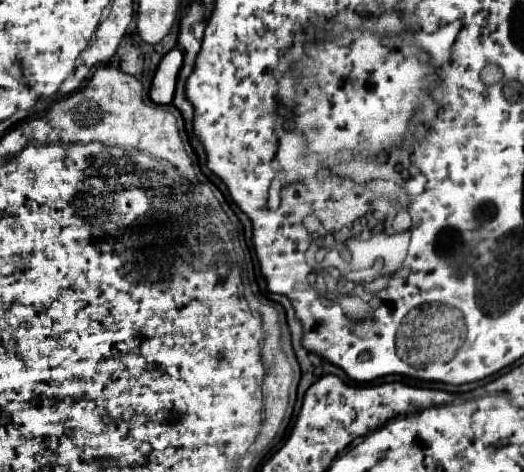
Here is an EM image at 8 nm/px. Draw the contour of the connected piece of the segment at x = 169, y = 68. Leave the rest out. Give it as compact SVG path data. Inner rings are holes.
M177 48L167 52L163 56L163 60L159 62L155 76L153 76L151 90L149 90L149 98L155 104L171 104L173 92L175 92L175 82L177 82L177 72L179 72L181 64L183 64L183 54Z

